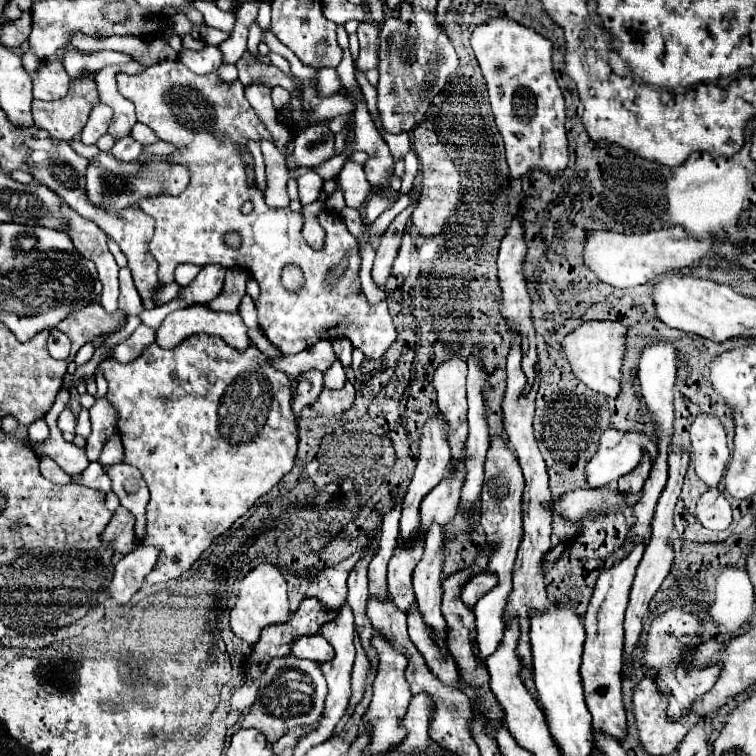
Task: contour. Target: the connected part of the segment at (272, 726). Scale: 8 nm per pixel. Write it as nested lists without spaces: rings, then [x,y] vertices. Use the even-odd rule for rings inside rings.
[[[294,655],[270,661],[262,679],[260,693],[256,699],[256,709],[252,709],[242,727],[252,727],[262,731],[266,743],[272,745],[292,727],[308,727],[320,721],[326,699],[326,679],[322,677],[320,665],[308,659],[296,659]]]

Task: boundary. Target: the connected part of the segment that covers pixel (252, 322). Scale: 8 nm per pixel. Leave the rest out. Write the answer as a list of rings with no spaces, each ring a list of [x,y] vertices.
[[[244,295],[244,297],[242,297],[242,303],[240,303],[238,313],[240,313],[240,317],[242,317],[242,321],[244,321],[246,327],[250,327],[250,329],[252,329],[252,327],[258,327],[258,325],[256,325],[258,313],[256,313],[256,305],[254,305],[254,301],[252,301],[250,295]]]

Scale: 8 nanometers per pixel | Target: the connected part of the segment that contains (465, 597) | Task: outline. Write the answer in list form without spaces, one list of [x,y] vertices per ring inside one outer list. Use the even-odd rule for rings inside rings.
[[[484,571],[484,573],[472,577],[462,589],[462,601],[468,603],[470,607],[474,607],[476,601],[480,597],[484,597],[496,583],[498,583],[498,577],[494,577],[494,573],[490,573],[490,571]]]

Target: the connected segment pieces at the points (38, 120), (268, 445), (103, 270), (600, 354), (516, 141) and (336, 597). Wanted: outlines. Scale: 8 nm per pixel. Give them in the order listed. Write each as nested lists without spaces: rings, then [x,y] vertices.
[[[92,75],[74,79],[64,99],[32,103],[34,125],[46,129],[56,139],[70,141],[74,135],[82,133],[88,115],[96,103],[100,103],[96,79]]]
[[[206,333],[190,335],[174,349],[162,349],[160,345],[150,343],[138,359],[134,359],[130,363],[118,363],[112,359],[106,359],[106,361],[102,361],[100,369],[104,373],[104,379],[108,381],[108,401],[118,411],[118,433],[120,433],[120,437],[124,435],[124,441],[122,441],[124,455],[126,455],[124,463],[138,467],[142,471],[142,477],[144,477],[148,489],[150,489],[150,503],[146,509],[148,533],[146,533],[142,543],[160,547],[162,553],[158,557],[158,563],[154,565],[154,569],[146,577],[146,583],[166,583],[170,579],[180,577],[184,571],[188,571],[192,567],[192,563],[212,545],[212,541],[216,537],[224,535],[242,515],[246,515],[246,511],[262,495],[266,495],[292,469],[294,459],[296,459],[296,445],[298,445],[298,429],[296,429],[298,425],[296,425],[296,417],[292,415],[292,409],[290,409],[292,389],[296,385],[296,379],[274,369],[272,361],[264,353],[260,353],[256,349],[256,345],[248,345],[248,349],[244,353],[240,353],[240,351],[232,349],[228,343],[224,343],[220,337],[210,337]]]
[[[62,205],[62,215],[68,219],[66,235],[72,239],[74,247],[98,267],[98,275],[104,285],[100,305],[106,309],[106,313],[114,313],[118,309],[118,265],[108,251],[106,233],[102,233],[94,221],[74,213],[74,209],[68,205]]]
[[[586,321],[564,339],[566,357],[572,365],[574,375],[590,389],[612,399],[620,395],[622,363],[626,355],[626,333],[628,333],[628,327],[618,321]]]
[[[490,19],[484,25],[474,27],[472,33],[472,49],[476,53],[476,59],[480,63],[486,87],[488,87],[488,99],[492,105],[492,115],[496,121],[496,127],[502,135],[504,149],[506,149],[506,161],[510,167],[512,177],[522,177],[528,171],[542,171],[550,177],[558,177],[564,173],[568,165],[568,141],[566,141],[566,109],[564,109],[564,95],[556,83],[554,71],[552,71],[552,41],[544,39],[536,31],[514,23],[512,19]]]
[[[366,549],[356,551],[352,557],[322,569],[310,583],[306,597],[316,597],[322,601],[324,607],[328,609],[336,609],[342,605],[342,601],[346,601],[346,579],[350,575],[350,569],[356,565],[356,561],[362,557],[362,553],[366,553]]]

